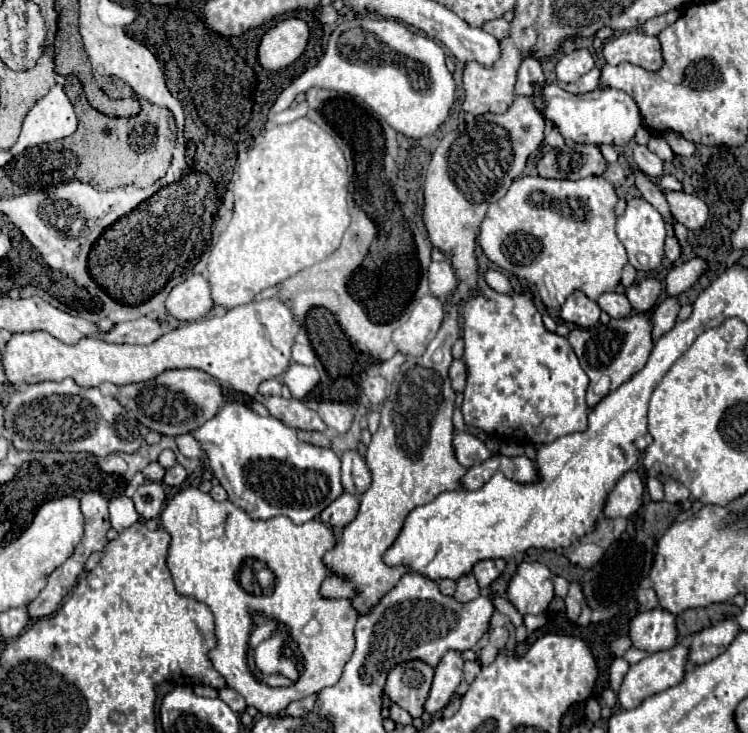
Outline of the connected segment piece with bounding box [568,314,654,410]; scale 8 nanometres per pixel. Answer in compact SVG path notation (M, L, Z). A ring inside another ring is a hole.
M632 314L628 318L610 320L610 324L596 324L594 328L574 328L568 334L568 342L576 352L582 370L590 378L590 386L586 390L586 404L592 410L596 402L604 400L612 390L618 390L636 370L644 368L648 362L648 354L652 352L650 340L650 314Z

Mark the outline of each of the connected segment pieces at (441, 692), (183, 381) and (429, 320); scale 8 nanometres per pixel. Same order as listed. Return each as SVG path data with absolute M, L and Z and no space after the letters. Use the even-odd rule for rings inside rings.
M458 650L446 652L444 658L440 660L440 664L436 666L432 690L430 690L430 696L428 696L426 704L424 704L426 712L436 714L450 702L452 694L456 692L456 688L458 688L458 684L462 680L462 672L464 672L462 652L458 652Z
M194 368L162 372L154 380L126 386L126 392L126 408L134 414L134 418L138 418L138 422L146 428L172 438L196 430L196 426L214 418L220 412L220 406L224 406L224 392L220 384L210 374ZM136 408L140 410L136 412Z
M426 294L412 310L408 322L404 322L392 336L398 350L408 356L420 356L428 342L436 336L444 318L444 304L434 294Z

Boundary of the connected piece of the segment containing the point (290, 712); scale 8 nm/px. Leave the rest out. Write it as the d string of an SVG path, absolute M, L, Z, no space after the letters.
M308 696L308 698L296 700L286 708L286 716L304 716L304 714L308 714L312 710L314 702L316 702L316 696Z

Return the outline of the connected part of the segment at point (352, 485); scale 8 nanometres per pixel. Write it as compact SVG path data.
M356 450L342 454L342 486L350 494L362 494L370 486L370 472Z

